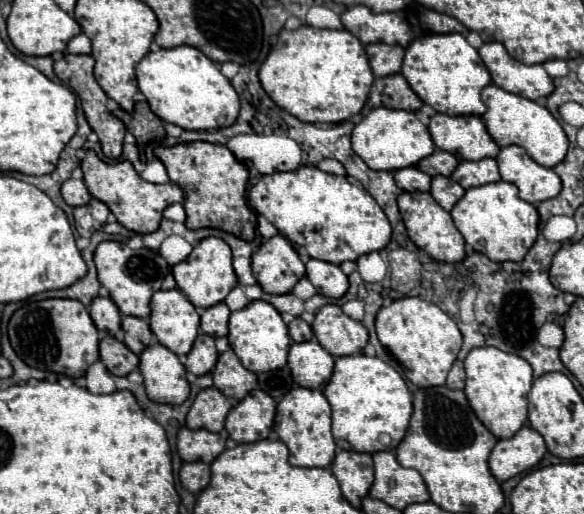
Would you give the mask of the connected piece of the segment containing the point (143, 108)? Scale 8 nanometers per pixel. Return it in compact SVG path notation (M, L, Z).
M136 102L136 108L132 114L122 114L120 116L128 128L128 132L134 134L134 138L140 144L148 144L148 142L160 142L166 138L166 130L162 120L150 110L148 102Z

